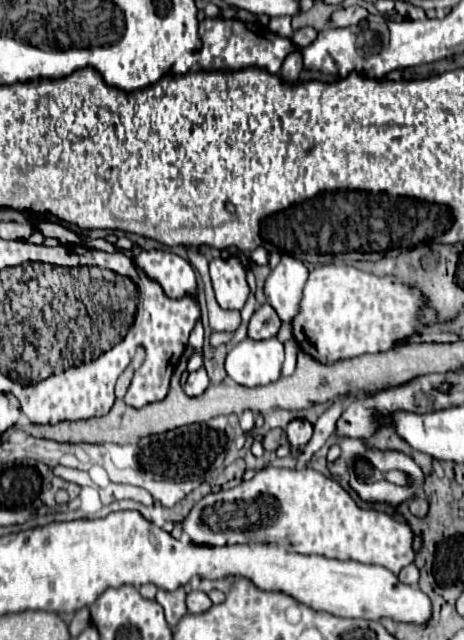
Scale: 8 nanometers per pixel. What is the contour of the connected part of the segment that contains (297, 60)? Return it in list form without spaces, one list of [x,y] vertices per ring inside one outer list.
[[[295,48],[283,62],[283,68],[281,68],[281,78],[285,82],[297,82],[299,78],[299,72],[303,68],[303,56],[301,56],[301,48]]]

